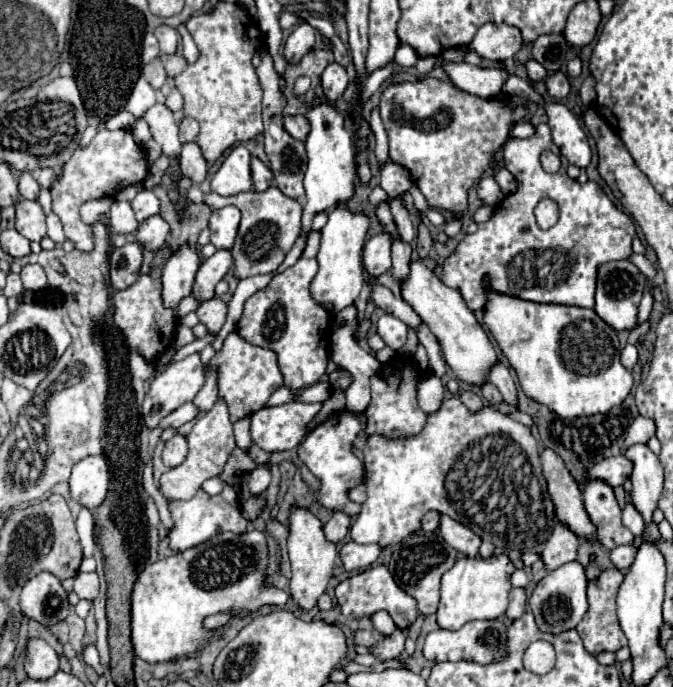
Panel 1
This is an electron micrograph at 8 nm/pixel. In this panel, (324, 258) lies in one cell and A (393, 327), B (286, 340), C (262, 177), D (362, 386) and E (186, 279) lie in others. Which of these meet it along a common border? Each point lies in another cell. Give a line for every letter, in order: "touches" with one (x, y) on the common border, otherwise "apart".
A: apart
B: touches (311, 290)
C: apart
D: touches (343, 308)
E: apart

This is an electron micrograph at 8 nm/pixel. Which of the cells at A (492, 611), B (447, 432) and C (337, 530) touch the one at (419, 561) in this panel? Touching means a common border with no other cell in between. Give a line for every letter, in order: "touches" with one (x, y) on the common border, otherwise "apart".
A: touches (440, 585)
B: touches (409, 534)
C: apart

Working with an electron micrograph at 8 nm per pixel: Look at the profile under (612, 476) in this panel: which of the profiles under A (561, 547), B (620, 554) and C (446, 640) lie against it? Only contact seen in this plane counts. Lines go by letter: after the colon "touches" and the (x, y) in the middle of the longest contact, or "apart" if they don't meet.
A: apart
B: apart
C: apart

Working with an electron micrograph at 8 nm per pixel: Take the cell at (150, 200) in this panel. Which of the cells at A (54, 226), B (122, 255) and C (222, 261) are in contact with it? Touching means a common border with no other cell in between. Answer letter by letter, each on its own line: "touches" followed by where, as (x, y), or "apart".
A: apart
B: apart
C: apart

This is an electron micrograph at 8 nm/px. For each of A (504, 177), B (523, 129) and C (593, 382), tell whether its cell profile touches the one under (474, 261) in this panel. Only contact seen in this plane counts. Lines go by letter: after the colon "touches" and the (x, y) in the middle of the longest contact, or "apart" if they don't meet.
A: touches (516, 184)
B: touches (526, 137)
C: touches (523, 298)

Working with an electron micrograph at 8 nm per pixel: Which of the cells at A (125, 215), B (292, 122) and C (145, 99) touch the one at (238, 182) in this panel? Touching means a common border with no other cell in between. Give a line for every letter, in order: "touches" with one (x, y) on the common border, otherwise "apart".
A: apart
B: apart
C: apart

